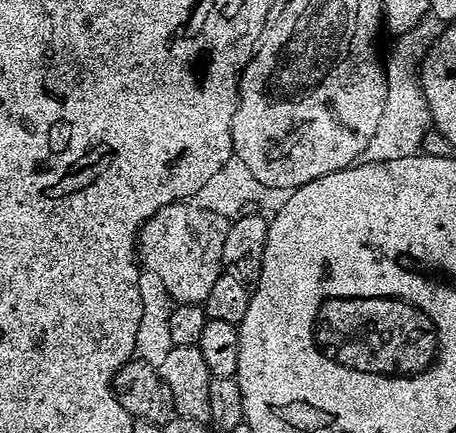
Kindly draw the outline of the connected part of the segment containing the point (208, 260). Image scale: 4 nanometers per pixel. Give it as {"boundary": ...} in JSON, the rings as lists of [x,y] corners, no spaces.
{"boundary":[[[187,201],[172,202],[154,212],[138,235],[138,258],[143,269],[158,272],[171,301],[199,306],[210,296],[214,280],[222,273],[222,244],[226,244],[229,219],[215,212],[202,211]]]}

